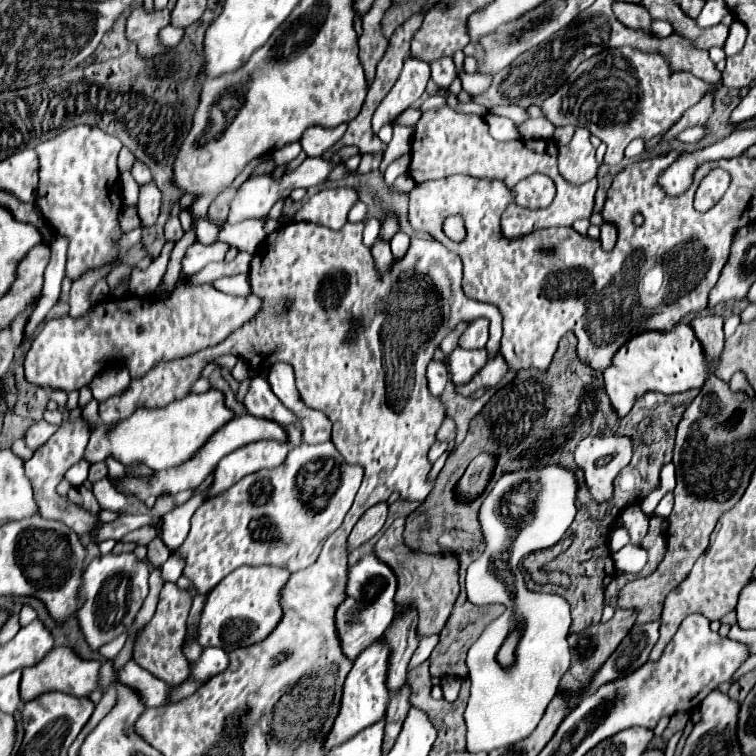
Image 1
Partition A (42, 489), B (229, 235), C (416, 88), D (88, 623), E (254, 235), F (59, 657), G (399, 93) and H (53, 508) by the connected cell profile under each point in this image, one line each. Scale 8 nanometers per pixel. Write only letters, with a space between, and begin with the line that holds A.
A H
B E
C G
D
F

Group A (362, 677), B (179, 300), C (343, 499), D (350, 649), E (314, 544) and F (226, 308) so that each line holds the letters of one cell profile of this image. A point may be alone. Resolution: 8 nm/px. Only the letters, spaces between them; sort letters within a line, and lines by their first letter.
A
B F
C E
D

